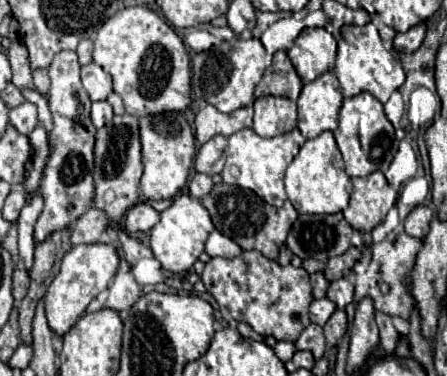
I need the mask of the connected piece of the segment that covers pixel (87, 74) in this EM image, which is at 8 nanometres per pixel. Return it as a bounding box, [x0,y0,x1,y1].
[82,63,112,101]

